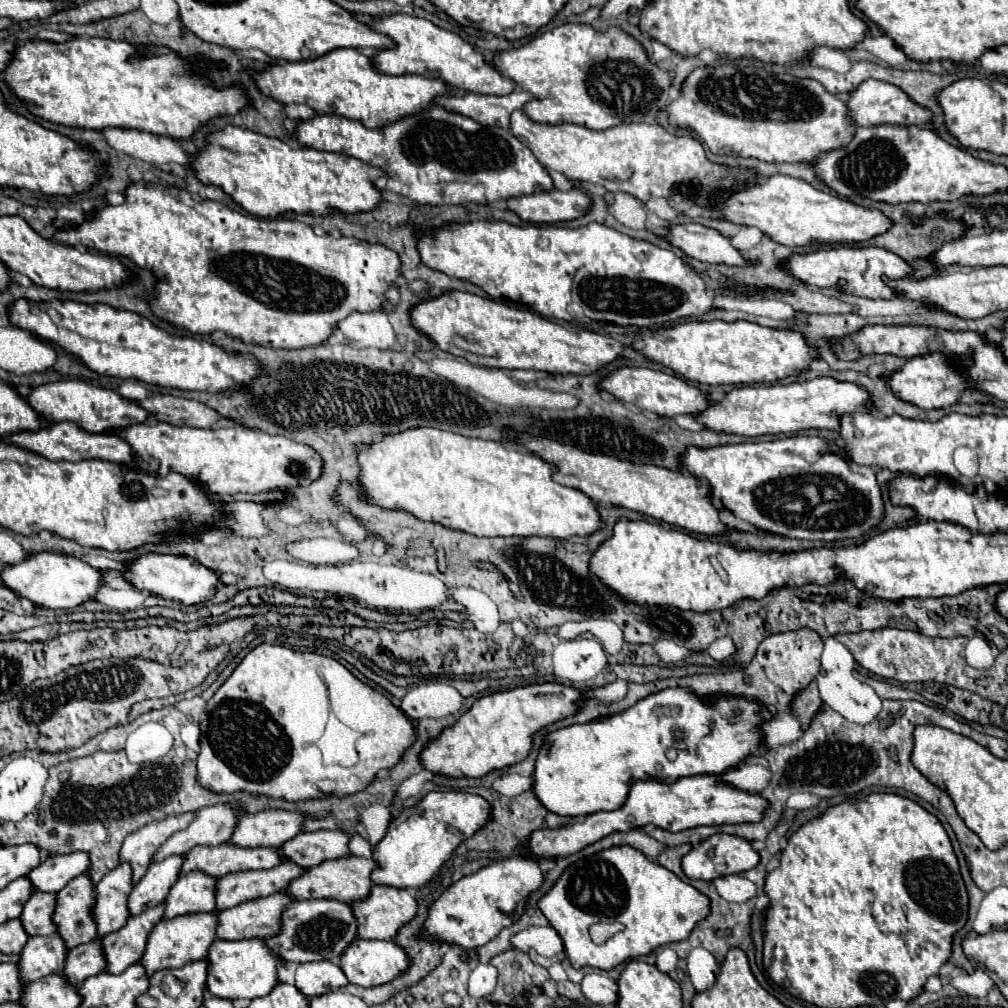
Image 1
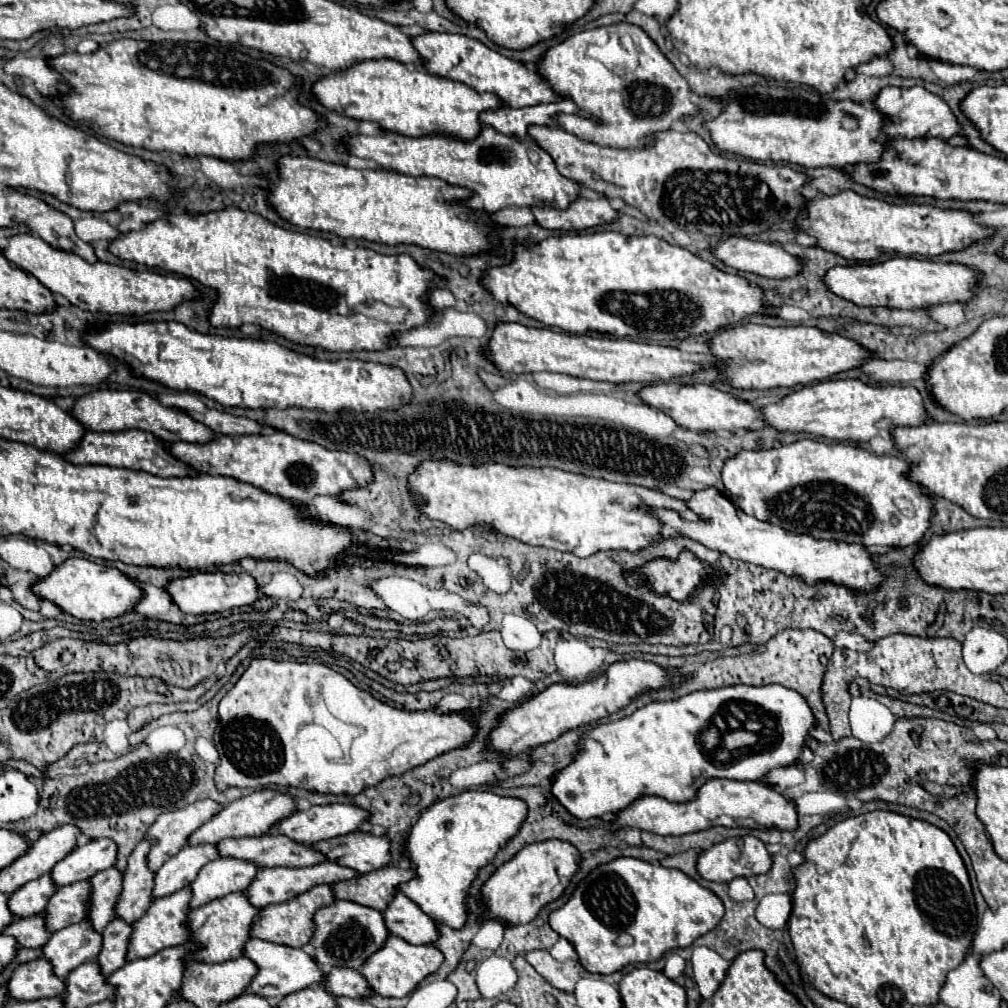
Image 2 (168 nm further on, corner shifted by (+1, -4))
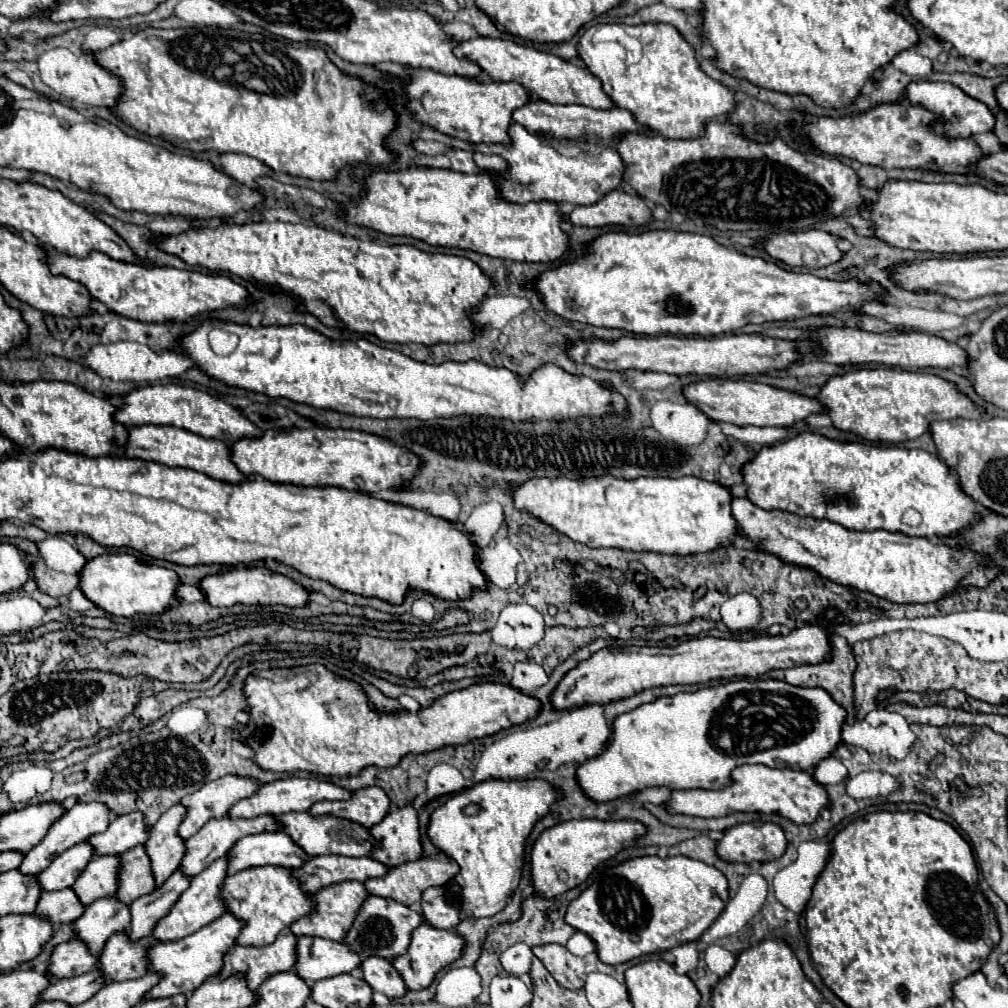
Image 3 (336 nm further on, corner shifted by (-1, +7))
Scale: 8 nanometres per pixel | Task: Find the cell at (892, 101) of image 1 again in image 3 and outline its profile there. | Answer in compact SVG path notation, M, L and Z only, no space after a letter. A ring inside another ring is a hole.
M916 81L910 83L906 89L906 97L912 103L920 103L926 109L930 109L932 113L936 113L942 121L938 121L934 125L936 133L944 133L950 137L968 137L968 135L976 135L976 133L986 133L994 129L996 117L994 113L982 103L976 101L974 97L966 95L960 87L952 85L952 83L930 83L930 81Z

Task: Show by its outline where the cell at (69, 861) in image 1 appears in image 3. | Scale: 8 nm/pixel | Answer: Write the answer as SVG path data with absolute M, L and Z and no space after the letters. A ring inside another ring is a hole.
M132 811L114 819L104 833L98 833L96 837L90 837L88 841L96 845L98 855L124 853L140 843L146 843L148 831L150 827L146 825L144 815L140 811Z

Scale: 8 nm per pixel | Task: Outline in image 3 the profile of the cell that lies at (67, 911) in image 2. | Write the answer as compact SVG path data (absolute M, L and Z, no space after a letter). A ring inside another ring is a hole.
M98 855L96 861L88 863L88 869L76 879L76 895L84 905L100 897L110 897L118 889L118 873L120 873L120 855Z

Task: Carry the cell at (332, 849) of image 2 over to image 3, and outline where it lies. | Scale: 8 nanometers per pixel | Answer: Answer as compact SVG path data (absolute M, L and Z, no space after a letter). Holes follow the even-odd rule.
M412 803L388 813L380 825L372 827L372 835L376 837L372 857L384 865L398 867L422 857L418 809Z

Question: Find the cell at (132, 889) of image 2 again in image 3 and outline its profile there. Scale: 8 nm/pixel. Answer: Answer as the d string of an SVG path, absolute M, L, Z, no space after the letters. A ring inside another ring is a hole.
M176 803L150 829L146 851L152 859L152 871L158 887L178 869L182 857L186 855L186 839L178 835L184 813L184 805Z

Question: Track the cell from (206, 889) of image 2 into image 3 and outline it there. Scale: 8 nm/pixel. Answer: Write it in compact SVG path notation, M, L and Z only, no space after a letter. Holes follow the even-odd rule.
M258 833L242 837L228 851L228 859L228 873L238 873L240 869L260 865L284 865L294 869L310 861L312 855L298 847L288 833Z

